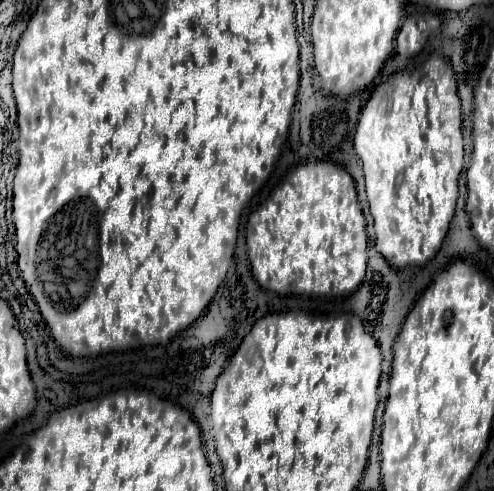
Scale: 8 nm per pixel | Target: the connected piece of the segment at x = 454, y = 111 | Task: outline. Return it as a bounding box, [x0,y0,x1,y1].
[355,54,463,268]

